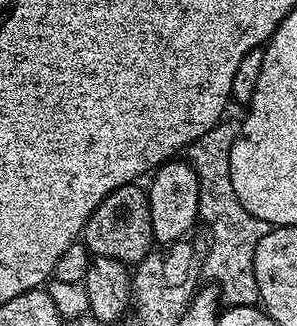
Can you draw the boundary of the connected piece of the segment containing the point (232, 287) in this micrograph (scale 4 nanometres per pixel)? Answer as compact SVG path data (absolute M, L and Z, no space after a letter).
M226 116L185 150L186 161L194 168L199 188L199 222L209 233L209 251L203 254L203 274L215 287L222 307L257 306L260 303L259 284L255 284L253 257L255 248L269 229L268 222L259 220L239 204L235 188L231 188L231 148L241 131L235 117Z

